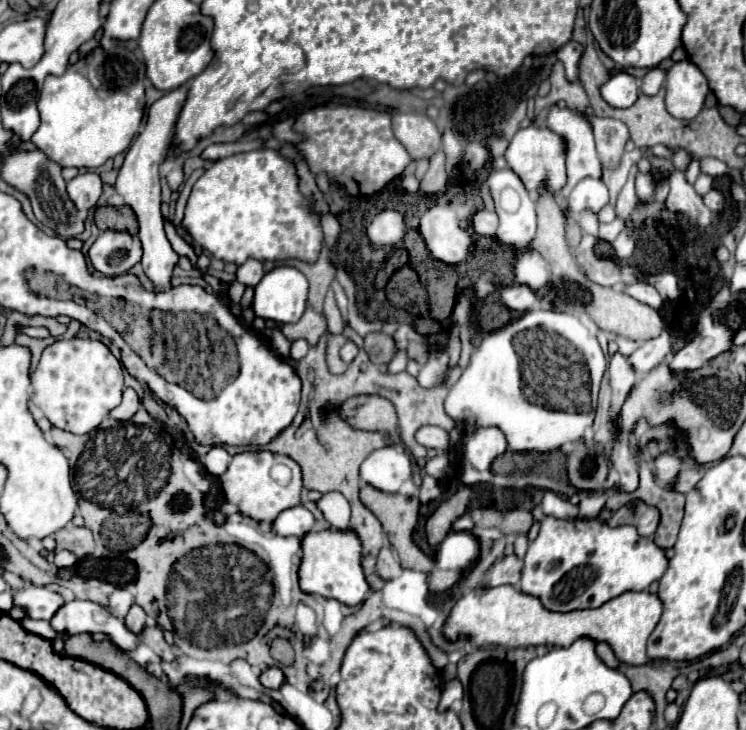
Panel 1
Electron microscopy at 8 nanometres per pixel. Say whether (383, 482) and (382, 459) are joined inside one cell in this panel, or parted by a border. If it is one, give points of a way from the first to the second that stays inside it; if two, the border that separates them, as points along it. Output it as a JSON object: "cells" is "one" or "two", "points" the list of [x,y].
{"cells":"one","points":[[383,471]]}

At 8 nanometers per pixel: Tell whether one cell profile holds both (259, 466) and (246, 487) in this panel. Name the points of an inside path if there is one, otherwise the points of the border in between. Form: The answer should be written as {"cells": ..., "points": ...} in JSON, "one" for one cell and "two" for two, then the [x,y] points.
{"cells":"one","points":[[256,477]]}

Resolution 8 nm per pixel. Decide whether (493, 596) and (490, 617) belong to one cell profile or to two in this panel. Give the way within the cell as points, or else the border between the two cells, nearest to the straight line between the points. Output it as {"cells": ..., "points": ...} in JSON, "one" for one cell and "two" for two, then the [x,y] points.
{"cells":"one","points":[[485,608]]}

